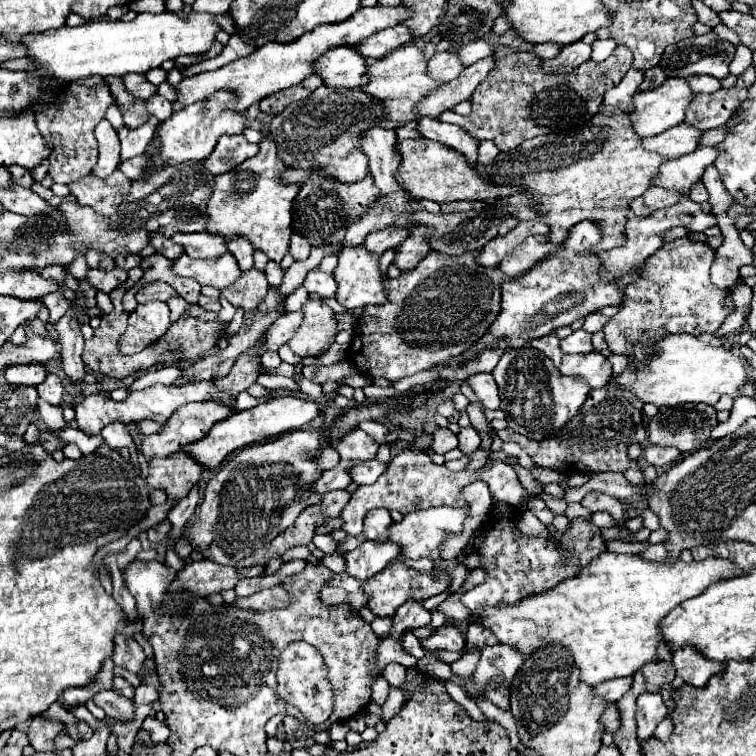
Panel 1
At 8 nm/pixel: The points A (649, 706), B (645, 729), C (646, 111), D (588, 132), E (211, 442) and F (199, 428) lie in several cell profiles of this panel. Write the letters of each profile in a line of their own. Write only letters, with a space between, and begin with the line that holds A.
A B
C
D
E
F

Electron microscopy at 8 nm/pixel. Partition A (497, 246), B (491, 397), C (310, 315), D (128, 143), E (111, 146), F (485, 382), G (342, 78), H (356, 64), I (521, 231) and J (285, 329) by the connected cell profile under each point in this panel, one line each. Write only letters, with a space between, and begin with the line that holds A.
A I
B F
C
D
E
G H
J

